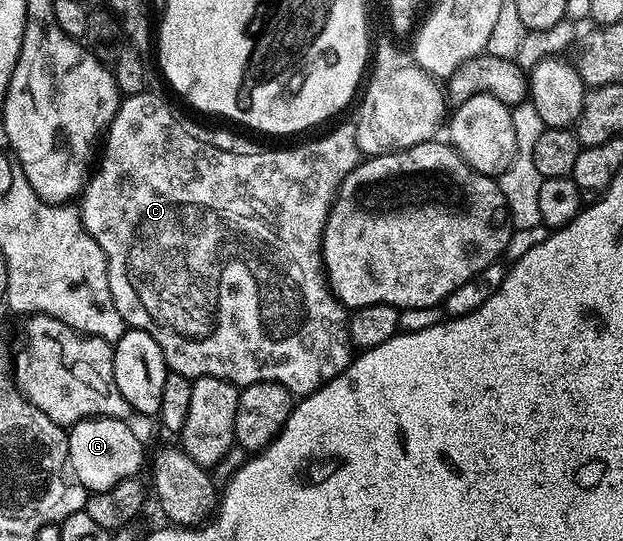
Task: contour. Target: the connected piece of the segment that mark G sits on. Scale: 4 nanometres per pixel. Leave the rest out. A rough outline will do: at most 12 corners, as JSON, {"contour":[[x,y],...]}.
{"contour":[[117,417],[70,426],[68,465],[91,493],[139,477],[143,445]]}

